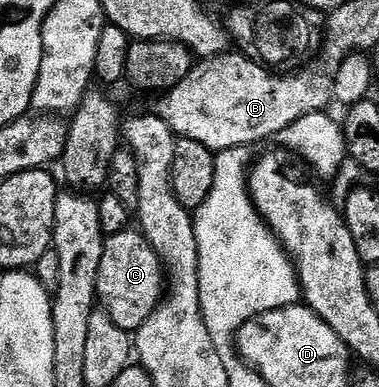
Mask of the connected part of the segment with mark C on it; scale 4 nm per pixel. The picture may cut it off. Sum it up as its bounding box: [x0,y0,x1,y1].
[98,228,164,331]

